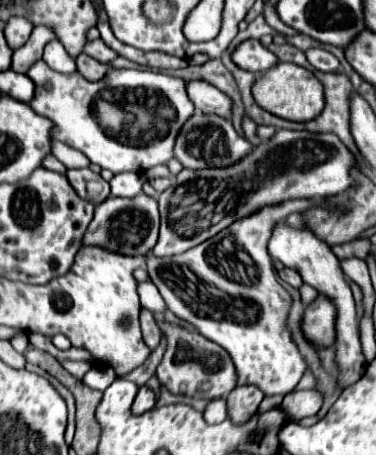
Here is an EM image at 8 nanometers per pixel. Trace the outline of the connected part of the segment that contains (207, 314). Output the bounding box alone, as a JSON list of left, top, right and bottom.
[147,198,331,396]

